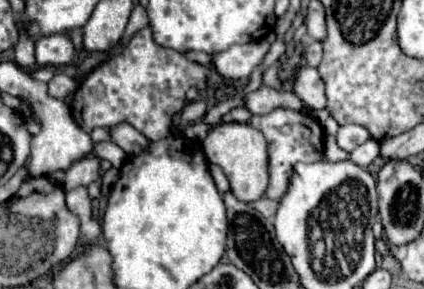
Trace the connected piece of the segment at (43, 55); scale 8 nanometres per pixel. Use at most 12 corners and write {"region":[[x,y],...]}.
{"region":[[67,35],[35,41],[39,65],[67,65],[75,51]]}

